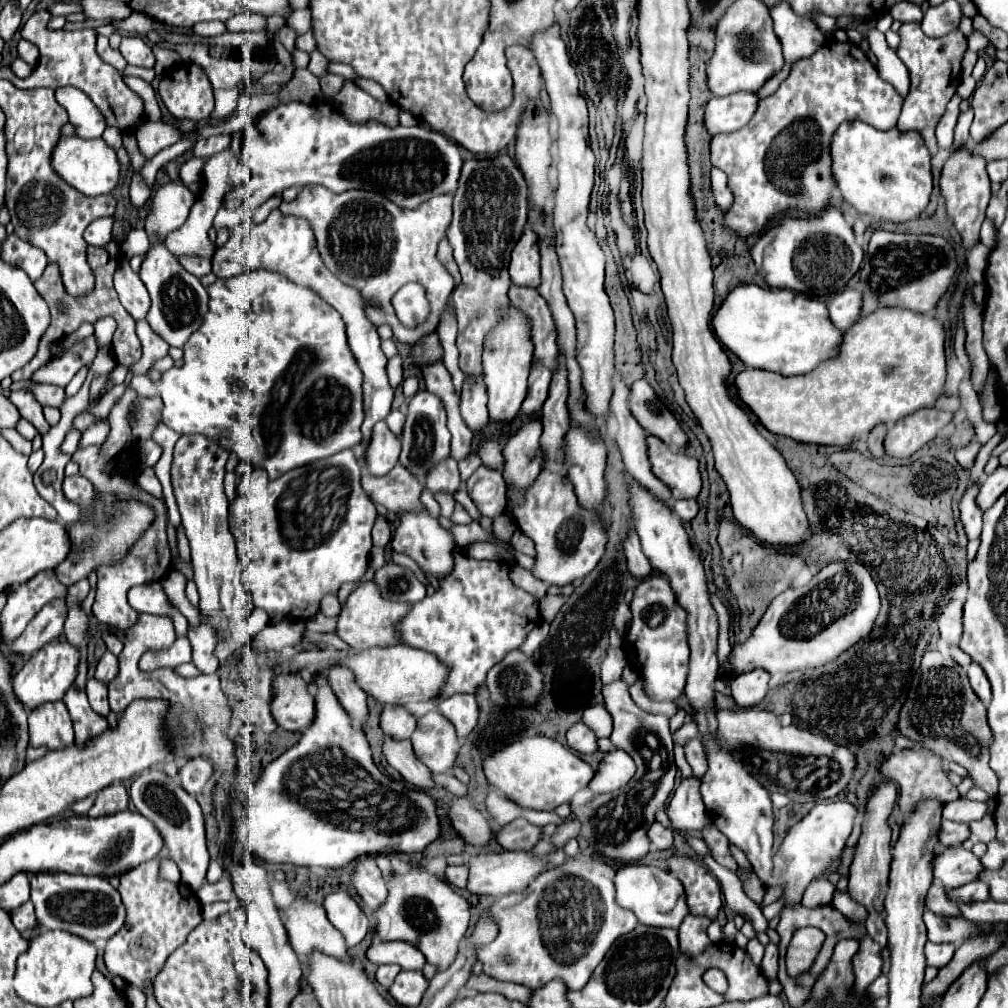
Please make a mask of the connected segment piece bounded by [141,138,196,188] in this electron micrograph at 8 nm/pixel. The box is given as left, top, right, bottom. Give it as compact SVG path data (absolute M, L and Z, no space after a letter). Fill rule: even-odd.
M183 138L173 145L162 149L151 161L147 161L141 169L145 182L152 188L157 172L172 159L182 155L188 149L191 149L196 142L191 138Z

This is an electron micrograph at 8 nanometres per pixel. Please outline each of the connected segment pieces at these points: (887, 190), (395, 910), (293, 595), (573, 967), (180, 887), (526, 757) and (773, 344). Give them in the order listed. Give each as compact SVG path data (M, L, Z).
M863 121L843 123L833 137L833 175L845 197L859 213L893 223L915 219L929 203L931 155L917 131L879 131Z
M411 869L407 875L393 875L389 881L389 897L375 911L375 935L381 941L407 941L425 953L427 963L437 971L445 971L457 957L457 945L469 925L469 903L443 879Z
M345 449L273 481L261 469L253 469L241 479L237 497L229 503L229 531L235 537L237 557L243 567L243 585L251 593L255 607L267 611L269 617L309 621L317 615L323 595L337 593L343 583L363 577L369 565L371 527L377 519L377 509L363 491L359 477L357 457L351 449Z
M593 855L583 859L567 857L563 865L555 865L545 873L539 873L529 883L529 889L525 889L525 893L509 893L505 897L499 897L491 905L491 913L499 923L499 935L493 943L477 951L477 957L483 963L483 973L493 979L521 983L531 989L539 989L557 977L563 979L571 991L583 989L593 969L605 957L611 943L619 935L633 931L637 925L635 913L629 913L627 909L615 903L613 877L615 869L599 857Z
M141 863L119 875L119 895L127 909L125 925L107 941L105 965L111 975L121 975L127 983L143 989L145 979L153 979L163 968L167 957L195 929L201 919L201 903L197 895L183 883L159 879L159 863Z
M543 736L523 737L505 749L483 759L483 771L489 785L503 791L521 807L537 811L553 811L563 803L571 803L573 795L589 785L593 779L593 769L589 763L579 759L571 749Z
M759 285L735 287L715 311L713 329L719 341L747 367L781 375L803 375L821 365L821 361L837 357L843 335L833 325L823 301L789 289L763 289Z

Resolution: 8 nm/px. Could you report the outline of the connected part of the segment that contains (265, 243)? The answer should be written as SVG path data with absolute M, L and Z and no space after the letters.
M273 209L261 225L252 223L251 215L251 221L233 229L229 235L229 241L224 246L217 248L212 257L212 272L219 279L229 279L229 277L253 271L253 269L277 271L277 273L289 277L293 283L317 291L331 307L335 307L343 315L343 321L347 325L349 349L357 357L357 363L363 373L365 421L361 425L361 431L363 431L361 445L365 447L369 443L373 425L389 415L391 403L393 403L393 389L389 387L387 373L385 373L387 357L381 351L377 327L365 315L367 301L361 297L361 293L357 293L357 289L341 283L337 277L333 277L333 273L329 273L329 269L325 269L325 265L321 263L319 251L315 247L315 237L313 237L311 225L305 219L283 215L279 209Z

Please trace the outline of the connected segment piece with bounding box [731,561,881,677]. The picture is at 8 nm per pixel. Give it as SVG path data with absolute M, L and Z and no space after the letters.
M837 561L823 567L805 587L783 591L765 611L753 635L733 647L733 673L761 667L775 675L807 671L835 661L843 651L869 637L879 615L879 591L869 569L859 561Z

